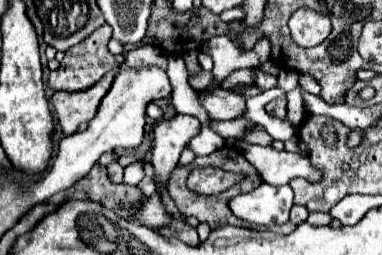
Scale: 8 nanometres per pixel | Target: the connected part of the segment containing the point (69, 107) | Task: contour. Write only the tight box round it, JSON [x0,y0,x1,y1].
[53,70,117,134]

